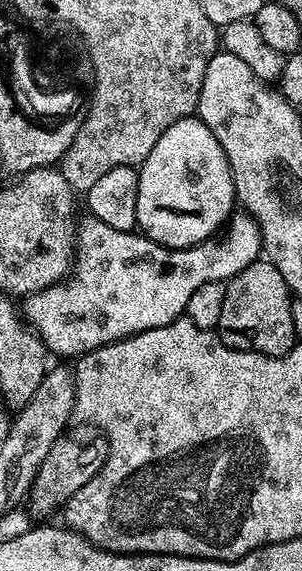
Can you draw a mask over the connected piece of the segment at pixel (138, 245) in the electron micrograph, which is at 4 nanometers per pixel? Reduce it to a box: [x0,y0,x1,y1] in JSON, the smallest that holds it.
[22,214,261,358]

